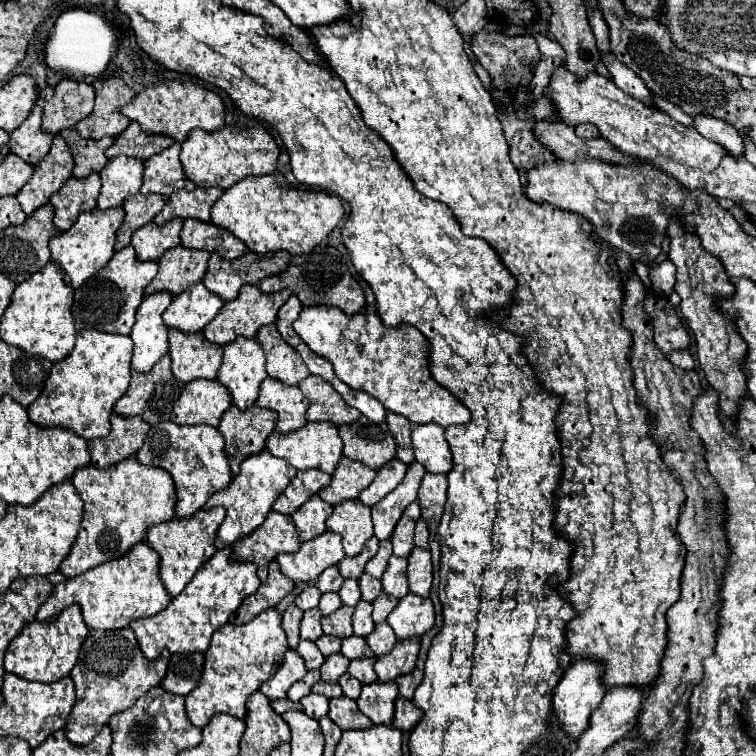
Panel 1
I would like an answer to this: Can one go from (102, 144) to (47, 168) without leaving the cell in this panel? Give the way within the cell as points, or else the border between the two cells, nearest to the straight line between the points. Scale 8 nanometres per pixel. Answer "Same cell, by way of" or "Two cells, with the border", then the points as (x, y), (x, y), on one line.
Two cells, with the border (60, 134), (62, 136), (62, 139), (64, 139), (64, 141), (66, 141), (66, 143), (68, 144), (72, 157), (74, 158), (73, 176)

